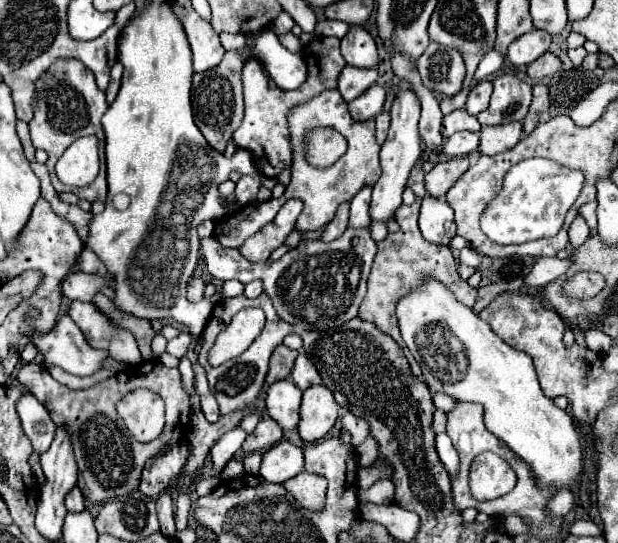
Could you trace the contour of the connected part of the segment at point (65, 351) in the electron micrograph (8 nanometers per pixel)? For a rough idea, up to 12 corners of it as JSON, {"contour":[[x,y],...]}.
{"contour":[[68,313],[30,341],[44,363],[78,377],[102,367],[108,353],[92,349]]}

